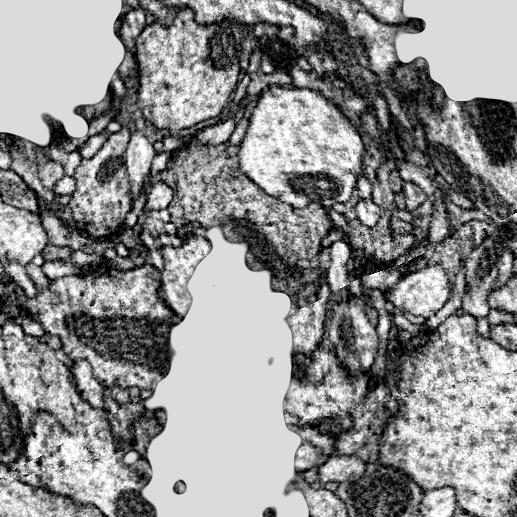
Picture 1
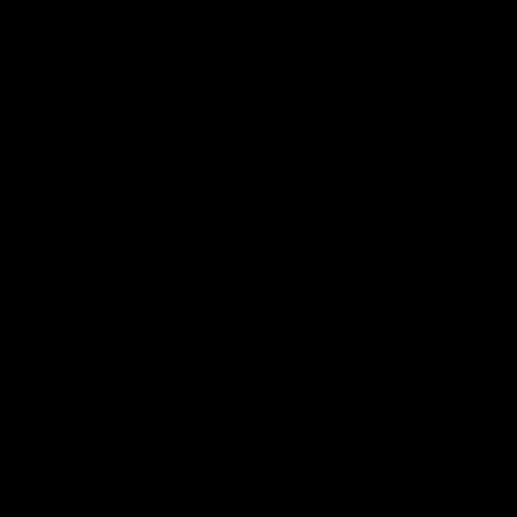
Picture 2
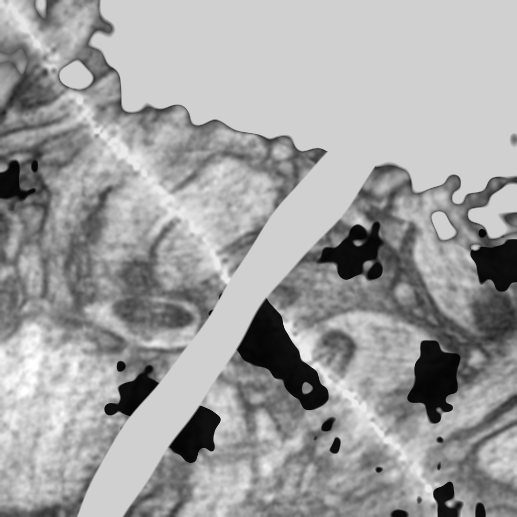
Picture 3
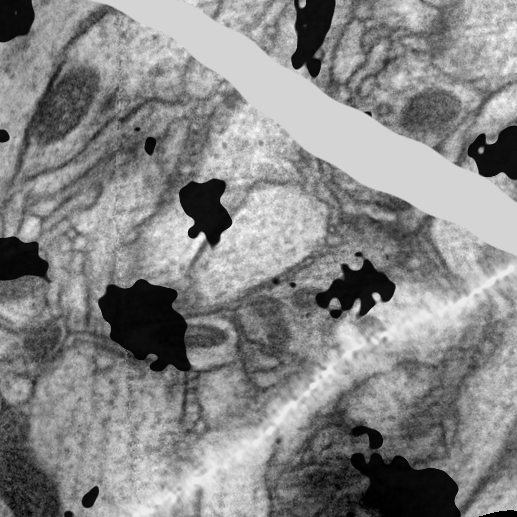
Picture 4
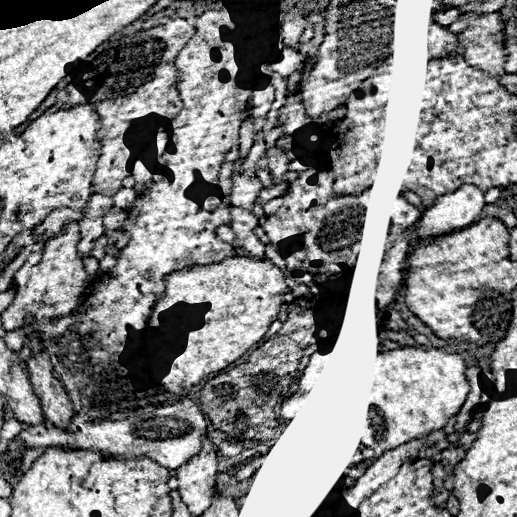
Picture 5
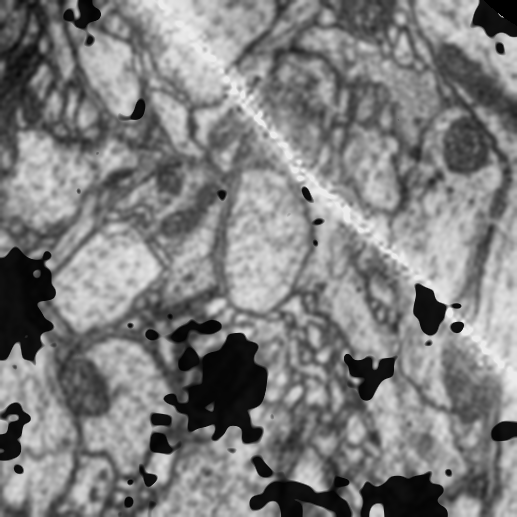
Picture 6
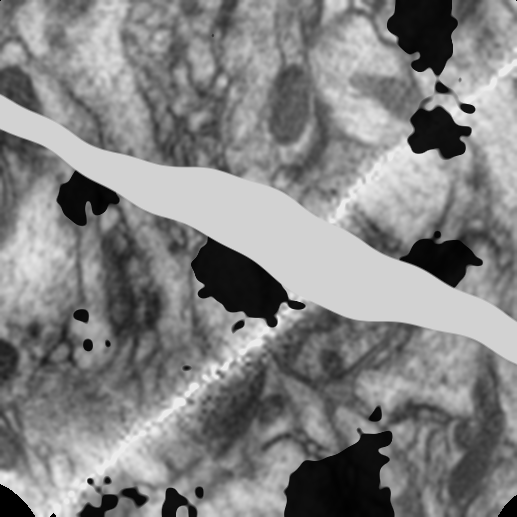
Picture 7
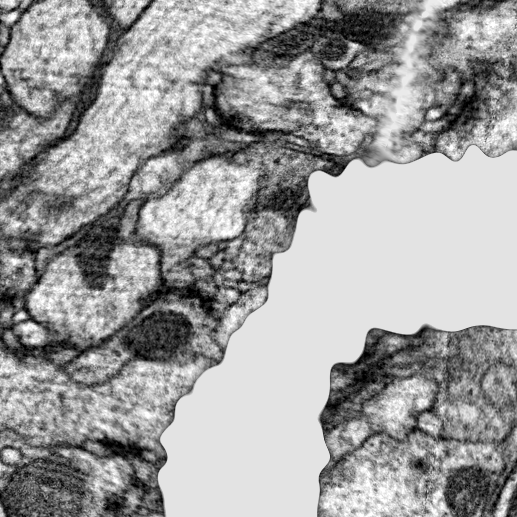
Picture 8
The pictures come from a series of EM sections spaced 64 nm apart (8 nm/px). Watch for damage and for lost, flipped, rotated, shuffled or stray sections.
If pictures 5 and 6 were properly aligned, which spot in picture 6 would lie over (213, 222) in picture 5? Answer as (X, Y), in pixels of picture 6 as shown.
(319, 303)

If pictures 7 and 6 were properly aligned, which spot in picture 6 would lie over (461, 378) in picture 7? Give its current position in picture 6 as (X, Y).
(36, 170)

